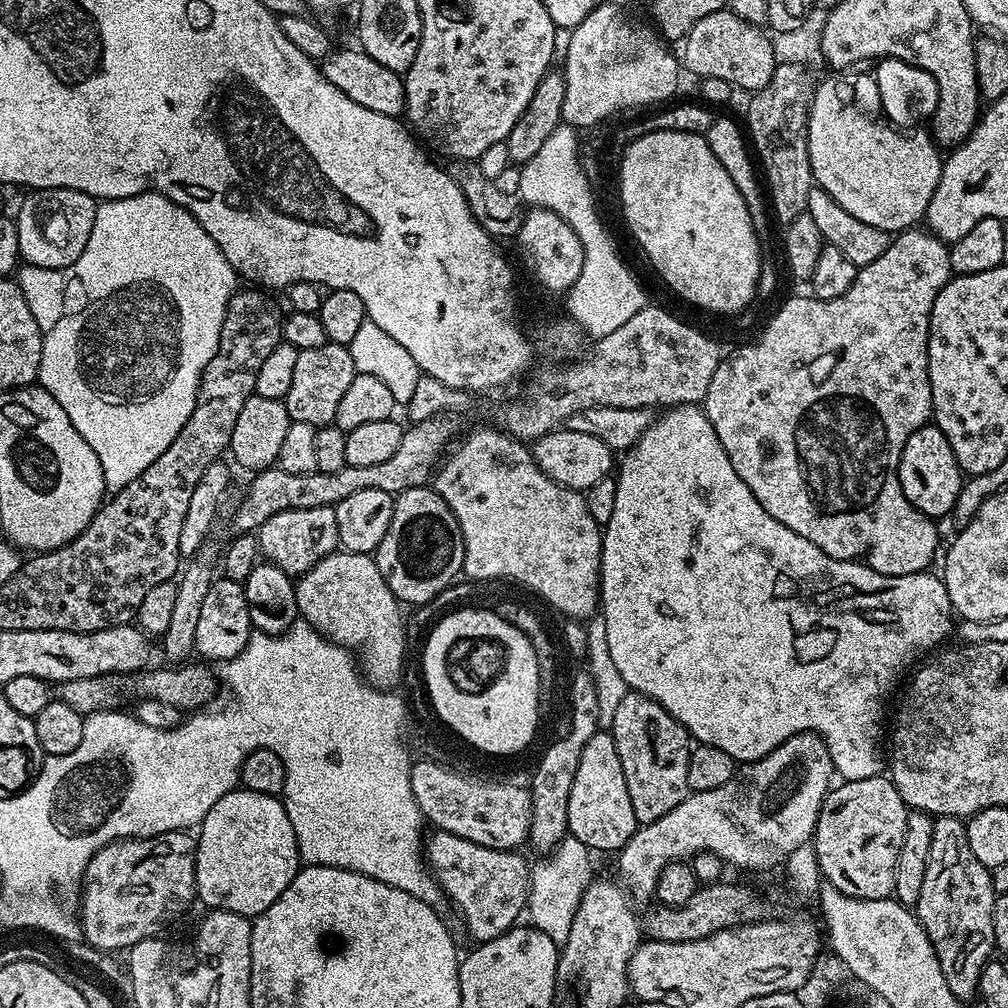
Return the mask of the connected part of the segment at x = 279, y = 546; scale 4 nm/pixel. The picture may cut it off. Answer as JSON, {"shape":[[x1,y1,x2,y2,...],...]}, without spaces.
{"shape":[[318,506,310,510,286,510,282,514,274,514,258,529,260,555,265,561,278,566,288,576,299,578,306,570,337,551,338,522,335,507]]}

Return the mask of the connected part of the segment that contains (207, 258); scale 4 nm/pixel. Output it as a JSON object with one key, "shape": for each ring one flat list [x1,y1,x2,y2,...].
{"shape":[[143,192,130,198,97,203,94,230,90,230,90,242,86,242,86,250,78,254,78,262,65,268,24,264,15,273,14,279,22,290,22,298,26,298,26,306,30,306,30,314,34,314,34,322,38,322,38,330,44,336,39,387,45,388,54,402,58,402,58,406,66,410,66,418,74,422,74,430,78,430,78,434,82,434,82,438,90,442,90,450,98,454,98,462,102,462,105,489,115,490,134,482,134,478,138,478,138,474,142,474,142,470,146,470,146,466,150,466,150,462,158,459,174,442,174,438,178,438,196,408,196,389,200,386,200,379,210,358,214,358,218,350,226,306,232,295,238,291,238,277,230,262,226,262,226,254,222,254,222,250,218,250,218,242,214,242,214,238,210,238,210,234,202,230,198,218,178,206,178,202,166,198,160,192]]}

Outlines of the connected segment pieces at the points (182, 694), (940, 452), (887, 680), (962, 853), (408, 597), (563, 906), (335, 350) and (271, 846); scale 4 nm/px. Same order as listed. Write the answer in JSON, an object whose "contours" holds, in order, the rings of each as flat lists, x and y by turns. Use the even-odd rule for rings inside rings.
{"contours":[[[203,663,188,664,183,666,168,666,172,668,156,668,153,672,141,670,121,674,112,672,109,676,95,676,94,678,74,678,57,683,54,688,55,699,66,702,73,710,78,710,82,715,89,716,91,712,111,712,125,707,128,699,132,702,141,700,157,700,166,702,170,706,181,710,200,710,211,705,216,696,218,680],[184,667,185,668,180,668],[188,708,188,709,187,709]],[[935,423,922,425,910,434,910,438,906,438,898,466,898,482,910,506,933,518,947,517,958,502,965,479,965,473,958,466,958,458,954,458,954,450,950,450,950,442,946,442,946,434,942,434]],[[677,404,660,415,653,419,652,425,642,438,638,438,636,445,623,453,621,460,624,461,621,464,619,461,614,476,618,490,618,495,614,497,614,518,610,518,610,522,602,528,604,541,598,608,602,616,604,612,604,644,608,647,608,660,613,670,628,683,631,691,640,692,661,704,688,730,693,741,718,746,718,750,730,754,730,758,738,762,757,760,798,734,815,732,826,742,835,775,841,781,881,775,886,768,886,748,880,745,886,740,884,703,895,690,896,683,905,679,904,671,927,657,927,652,952,632,954,609,943,579,939,575,931,576,933,573,928,570,883,576,863,562,839,560,818,550,814,542,806,542,802,534,794,534,794,530,782,526,778,518,770,518,770,514,766,514,762,502,754,498,750,486,746,486,746,482,738,478,738,470,730,466,730,458,726,458,726,450,722,450,722,442,718,442,718,434,714,434,714,426,710,426,710,418,703,407]],[[958,816,935,817,922,895,914,911,938,956,946,986,965,1002,977,997,981,972,995,953,993,906,997,895,990,869,970,850,965,821]],[[435,487,411,488,394,499,390,530,377,546,374,559,386,586,405,605,419,606,433,600,461,575,464,566,464,539,458,518,436,493]],[[566,834,547,853,539,863,533,861,529,867,529,891,526,916,529,916,531,927,542,930,556,945,562,946,570,938,570,928,574,926,574,916,578,914,582,894,589,888,594,879,591,849,579,842,571,834]],[[329,342,314,346,314,350,299,350,298,362,294,362,294,378,283,398,288,417,317,429,331,425,338,414,342,394,346,394,350,382,354,382,357,375,354,358,350,358,350,350,345,345]],[[237,786,232,792,227,792,225,796,218,798,218,802,214,802,214,807,210,809,210,814,206,814,204,821,198,825,199,832,200,836,198,835,196,840,196,895,199,903,205,904,205,909,233,912,234,914,242,914,249,918,261,916,276,901,278,894,282,894,282,890,286,890,286,886,290,886,290,882,296,877,296,873,302,867,298,842,294,834,294,826,290,826,290,818,284,809,283,799,267,796,266,794,258,794,249,788]]]}

